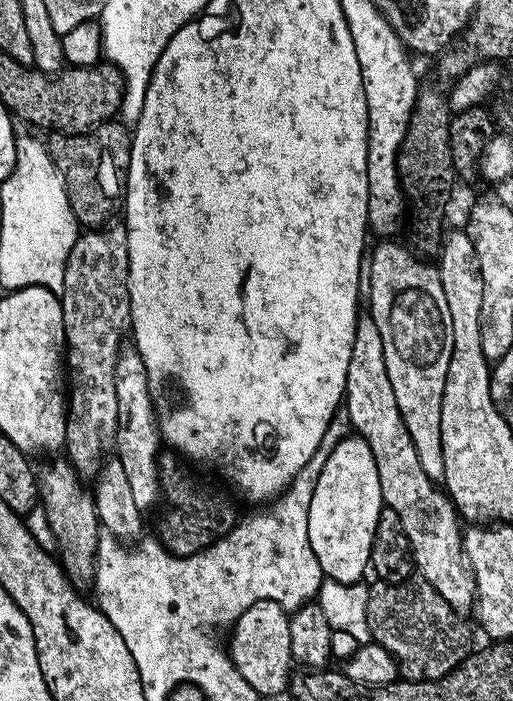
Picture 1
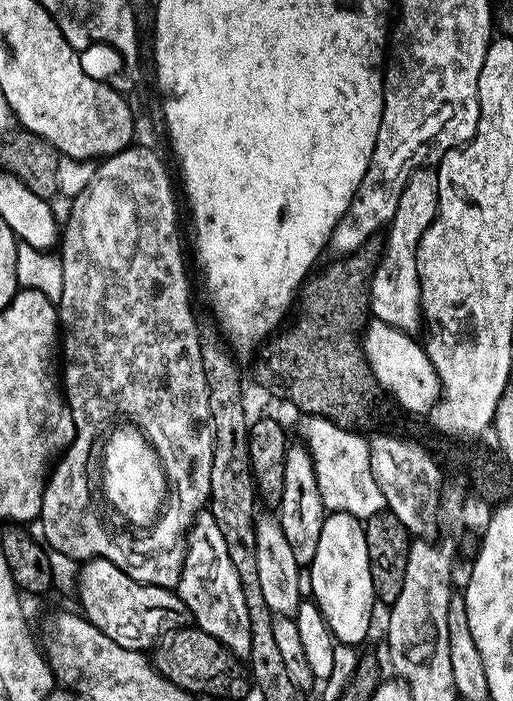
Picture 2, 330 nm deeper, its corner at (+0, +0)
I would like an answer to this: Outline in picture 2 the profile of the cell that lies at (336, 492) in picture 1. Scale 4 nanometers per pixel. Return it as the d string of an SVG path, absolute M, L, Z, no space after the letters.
M329 511L322 522L322 534L318 538L318 550L314 550L310 571L310 596L320 607L333 640L360 646L372 628L372 607L378 604L374 582L371 581L372 568L370 554L367 553L365 525L350 513Z

